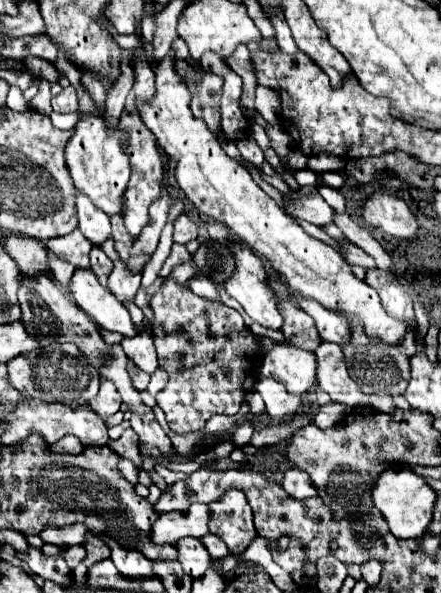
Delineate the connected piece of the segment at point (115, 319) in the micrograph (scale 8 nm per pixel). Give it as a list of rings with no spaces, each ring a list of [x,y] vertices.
[[[77,269],[71,279],[71,293],[77,305],[103,329],[123,335],[123,339],[131,339],[139,335],[129,311],[99,285],[97,277],[89,269]]]

